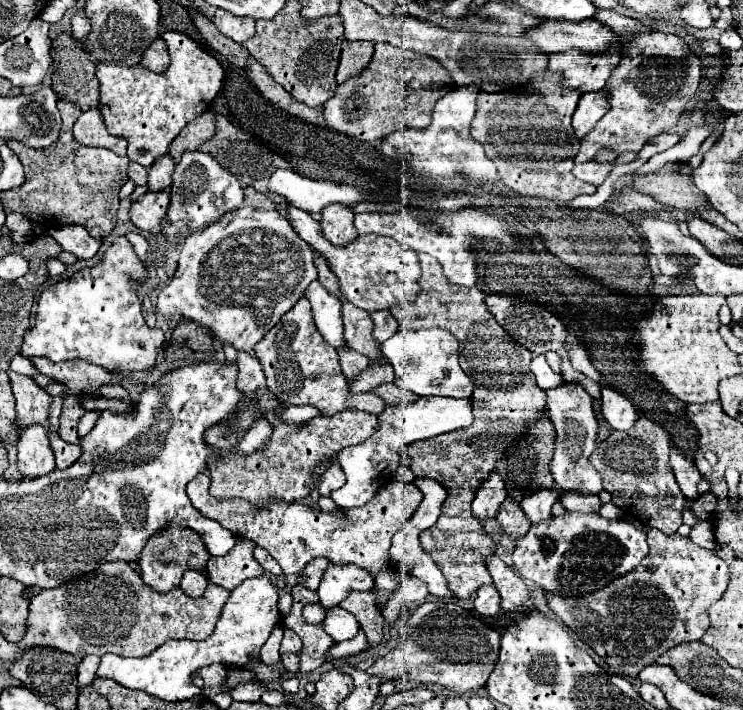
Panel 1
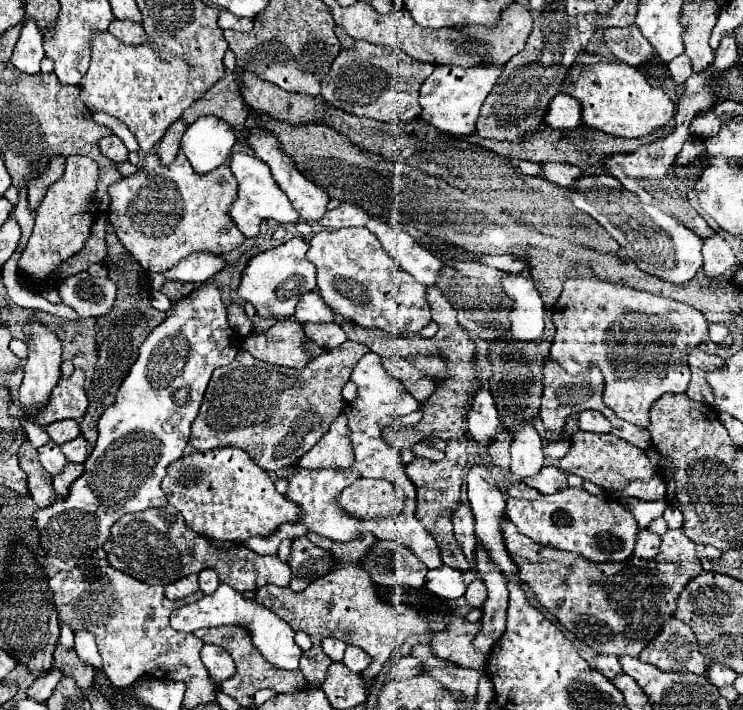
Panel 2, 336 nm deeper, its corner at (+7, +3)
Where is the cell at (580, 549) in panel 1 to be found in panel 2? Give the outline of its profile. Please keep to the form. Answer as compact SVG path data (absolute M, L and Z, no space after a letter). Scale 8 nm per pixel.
M567 487L553 495L539 495L533 501L507 499L507 517L515 527L539 545L579 553L589 561L625 561L633 555L637 521L615 499L599 499L583 487Z

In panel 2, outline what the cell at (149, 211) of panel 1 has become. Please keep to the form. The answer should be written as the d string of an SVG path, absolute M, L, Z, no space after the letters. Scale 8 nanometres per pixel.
M179 151L175 161L167 167L159 163L157 155L149 155L149 159L143 161L143 167L123 177L119 183L109 187L109 223L113 225L117 237L125 245L125 249L149 271L159 273L175 267L185 255L191 255L193 251L209 251L209 253L227 253L243 243L245 235L237 231L237 225L233 219L229 219L229 207L233 207L237 199L237 181L227 165L217 167L215 171L207 175L199 175L189 167L189 161Z

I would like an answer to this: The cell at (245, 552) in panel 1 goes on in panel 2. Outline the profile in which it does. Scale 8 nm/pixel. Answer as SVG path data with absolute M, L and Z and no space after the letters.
M203 569L199 573L199 589L203 593L213 593L219 587L219 577L213 569Z

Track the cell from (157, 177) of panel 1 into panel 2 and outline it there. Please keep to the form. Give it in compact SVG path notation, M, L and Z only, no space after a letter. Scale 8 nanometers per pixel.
M179 119L177 123L173 123L173 127L169 127L169 131L165 133L165 137L161 139L157 155L159 155L159 159L161 159L163 165L169 165L175 159L175 155L179 151L179 141L181 141L185 129L187 129L187 125Z

